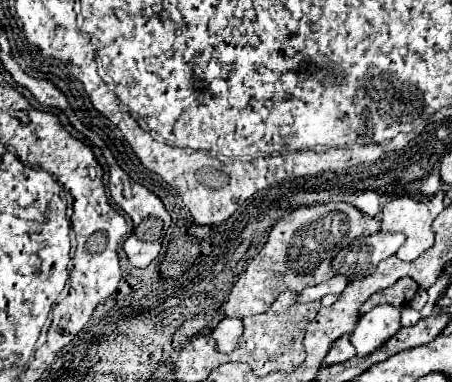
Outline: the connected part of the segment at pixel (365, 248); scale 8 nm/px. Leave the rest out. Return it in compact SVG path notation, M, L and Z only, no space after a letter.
M375 233L369 237L357 237L349 247L341 249L335 257L333 265L339 273L343 273L347 279L363 279L371 273L375 273L377 265L395 255L397 249L403 245L405 235L403 233Z

